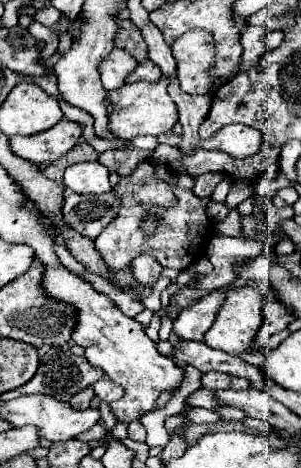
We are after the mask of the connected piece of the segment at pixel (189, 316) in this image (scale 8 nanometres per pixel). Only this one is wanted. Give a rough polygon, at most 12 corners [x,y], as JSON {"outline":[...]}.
{"outline":[[238,278],[228,288],[206,294],[174,320],[184,340],[202,340],[216,320],[226,292],[248,286]]}

